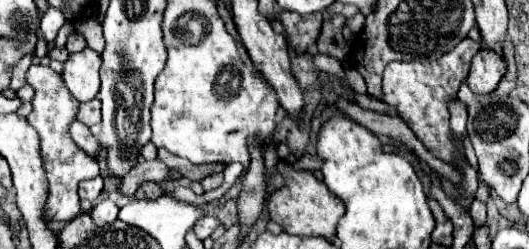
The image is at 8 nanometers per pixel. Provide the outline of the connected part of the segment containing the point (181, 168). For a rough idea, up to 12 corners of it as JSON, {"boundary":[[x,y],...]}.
{"boundary":[[158,149],[158,160],[178,170],[182,176],[204,180],[222,172],[222,164],[196,164]]}

